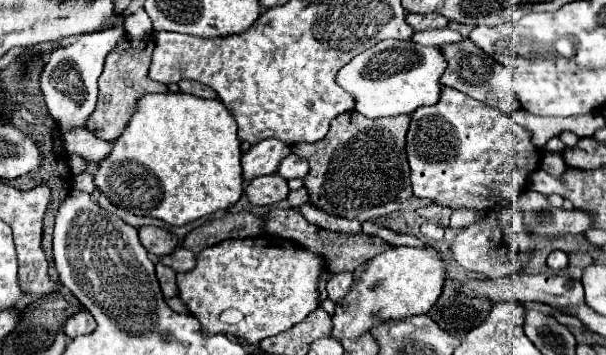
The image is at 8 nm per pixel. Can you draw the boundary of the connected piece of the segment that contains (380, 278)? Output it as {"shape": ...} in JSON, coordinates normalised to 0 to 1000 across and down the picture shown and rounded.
{"shape":[[[642,696],[609,730],[606,758],[596,763],[592,797],[579,808],[563,854],[553,859],[550,949],[586,955],[609,932],[619,904],[668,899],[675,887],[705,882],[724,842],[738,780],[738,741],[721,696]]]}

